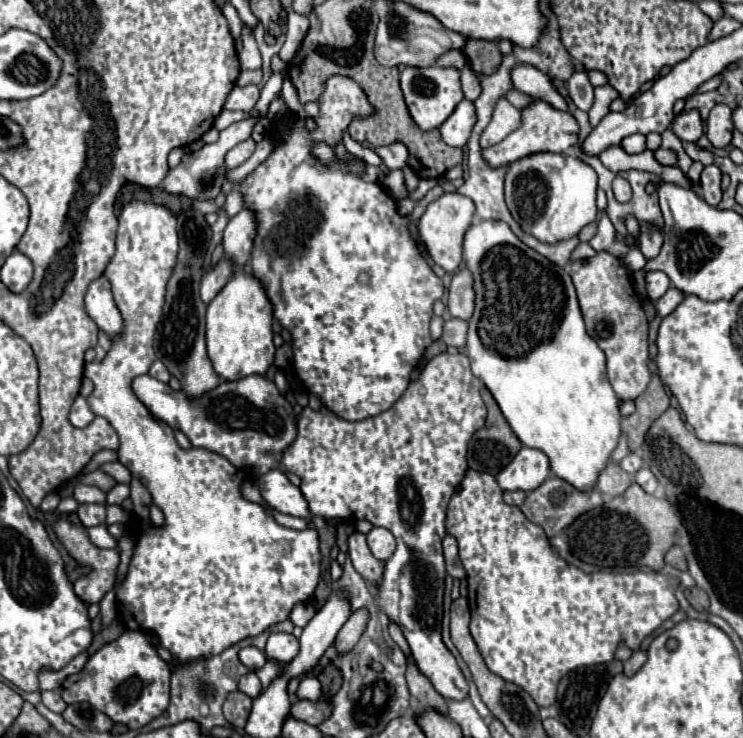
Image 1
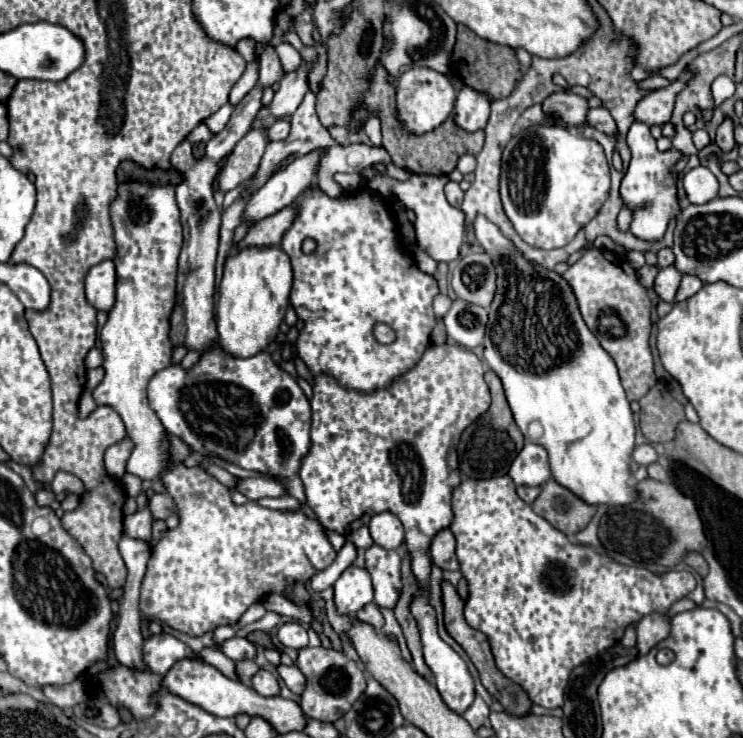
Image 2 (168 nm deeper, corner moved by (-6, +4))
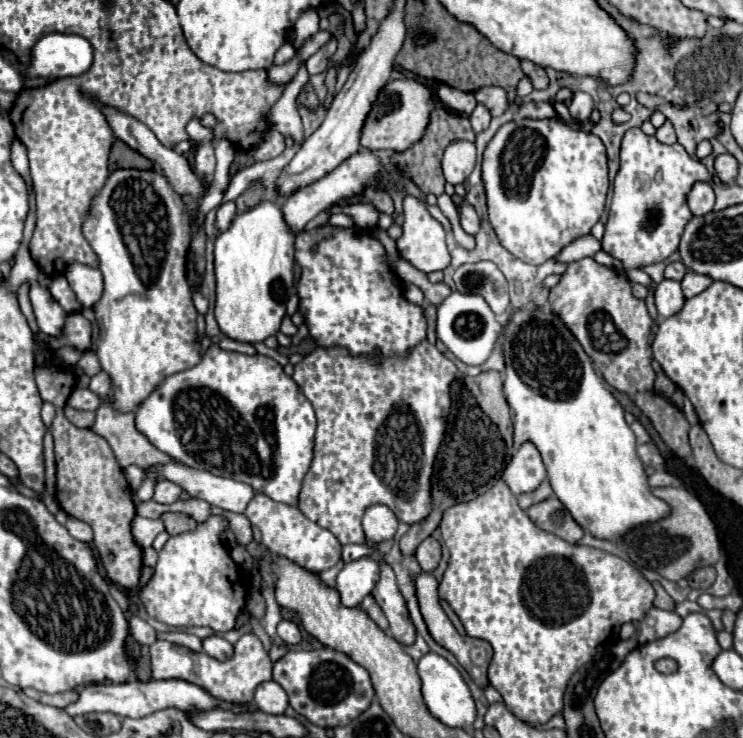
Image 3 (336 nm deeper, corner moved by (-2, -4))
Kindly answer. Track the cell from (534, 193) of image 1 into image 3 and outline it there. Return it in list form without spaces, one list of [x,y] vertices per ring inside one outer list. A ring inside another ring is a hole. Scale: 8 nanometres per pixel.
[[[514,118],[498,128],[484,150],[482,182],[486,190],[488,220],[500,244],[526,264],[544,264],[576,236],[584,236],[600,220],[608,194],[608,158],[598,136],[574,130],[558,118]]]

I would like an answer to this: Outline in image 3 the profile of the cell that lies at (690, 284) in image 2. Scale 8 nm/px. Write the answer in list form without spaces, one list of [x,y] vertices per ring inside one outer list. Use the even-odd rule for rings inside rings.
[[[688,272],[682,280],[682,290],[684,290],[684,296],[686,298],[692,298],[696,294],[700,294],[702,290],[706,290],[708,286],[712,284],[712,278],[706,276],[706,274],[698,274],[698,272]]]

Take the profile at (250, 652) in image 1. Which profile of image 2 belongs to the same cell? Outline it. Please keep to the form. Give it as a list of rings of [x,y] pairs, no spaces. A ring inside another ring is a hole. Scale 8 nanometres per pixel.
[[[230,638],[222,644],[220,648],[228,658],[232,658],[234,662],[240,660],[256,660],[256,646],[246,640],[246,638]]]

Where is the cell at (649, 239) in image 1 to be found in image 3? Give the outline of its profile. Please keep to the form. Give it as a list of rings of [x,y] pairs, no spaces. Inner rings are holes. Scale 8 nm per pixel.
[[[674,262],[674,264],[670,264],[670,266],[666,268],[664,276],[666,276],[666,278],[672,278],[672,280],[676,280],[676,282],[680,282],[686,272],[688,272],[688,268],[686,268],[682,262]]]

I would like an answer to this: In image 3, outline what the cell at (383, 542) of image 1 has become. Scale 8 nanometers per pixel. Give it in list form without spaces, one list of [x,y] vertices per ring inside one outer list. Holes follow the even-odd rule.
[[[374,504],[374,506],[366,508],[364,518],[362,518],[362,528],[364,528],[366,538],[380,544],[384,540],[390,540],[396,534],[398,518],[394,516],[394,512],[388,506]]]

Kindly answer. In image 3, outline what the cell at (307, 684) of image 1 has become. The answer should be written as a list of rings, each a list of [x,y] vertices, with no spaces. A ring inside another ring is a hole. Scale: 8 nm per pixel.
[[[246,632],[236,644],[234,654],[226,662],[218,662],[216,658],[210,658],[204,652],[192,652],[190,648],[170,644],[166,640],[156,640],[150,646],[150,658],[152,658],[152,676],[154,678],[182,678],[188,680],[204,690],[208,690],[214,698],[230,704],[254,704],[254,692],[256,686],[272,680],[272,660],[268,652],[264,650],[260,638],[254,632]]]

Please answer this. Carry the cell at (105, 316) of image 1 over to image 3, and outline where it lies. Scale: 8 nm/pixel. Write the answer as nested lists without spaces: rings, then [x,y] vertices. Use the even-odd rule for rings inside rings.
[[[70,262],[66,266],[64,276],[84,308],[92,308],[100,300],[104,280],[102,280],[98,268],[92,268],[92,266],[80,264],[80,262]]]

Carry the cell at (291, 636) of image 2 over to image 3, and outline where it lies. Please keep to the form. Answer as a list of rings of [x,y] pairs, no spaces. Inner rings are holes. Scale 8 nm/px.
[[[282,620],[278,624],[278,636],[288,644],[288,646],[294,646],[302,640],[302,634],[300,634],[300,628],[294,620]]]

